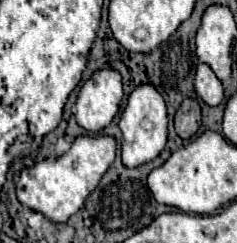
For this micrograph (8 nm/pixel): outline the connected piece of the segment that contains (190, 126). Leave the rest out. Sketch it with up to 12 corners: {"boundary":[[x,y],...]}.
{"boundary":[[186,97],[174,115],[182,139],[196,135],[202,113],[196,99]]}

